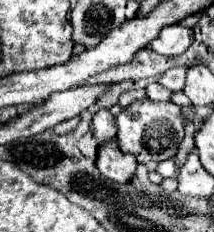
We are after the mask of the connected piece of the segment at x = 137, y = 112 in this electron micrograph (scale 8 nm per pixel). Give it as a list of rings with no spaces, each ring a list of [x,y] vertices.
[[[151,99],[137,101],[121,111],[117,117],[117,143],[123,153],[135,155],[143,165],[153,165],[171,159],[177,153],[177,145],[183,139],[183,121],[179,115],[179,105],[175,103],[155,103]]]

